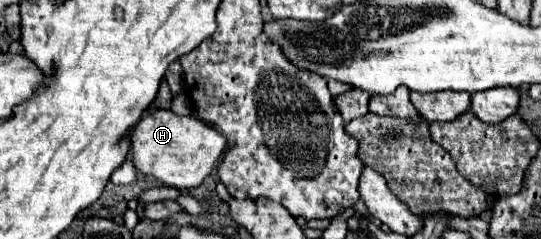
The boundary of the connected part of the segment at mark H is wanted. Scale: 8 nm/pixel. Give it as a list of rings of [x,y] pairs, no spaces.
[[[154,110],[146,114],[130,134],[136,170],[150,174],[174,188],[194,188],[214,170],[228,142],[226,136],[204,124],[196,116],[180,116],[172,110]]]

